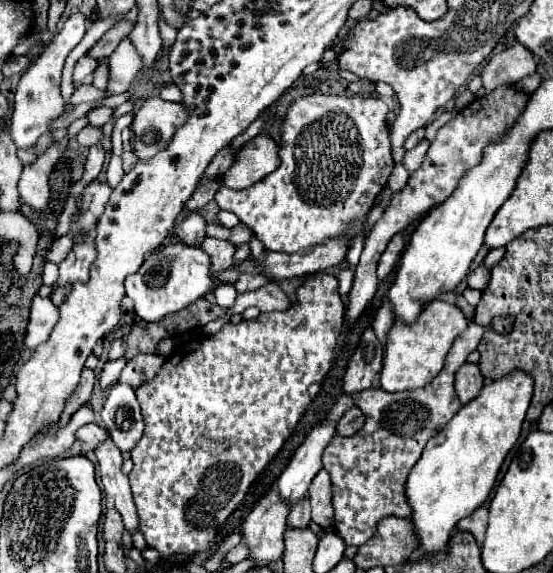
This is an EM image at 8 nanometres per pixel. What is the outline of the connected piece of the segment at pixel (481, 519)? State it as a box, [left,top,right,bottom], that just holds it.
[456,505,488,545]

